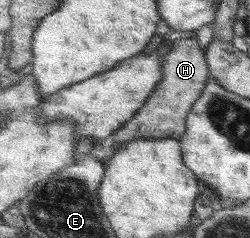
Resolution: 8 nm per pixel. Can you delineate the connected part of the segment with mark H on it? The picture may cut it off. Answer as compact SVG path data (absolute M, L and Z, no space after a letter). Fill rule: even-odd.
M181 38L171 42L171 48L163 56L162 79L156 84L144 105L113 134L114 153L124 142L140 138L180 139L185 132L188 112L193 103L201 96L209 71L204 50L196 39Z

